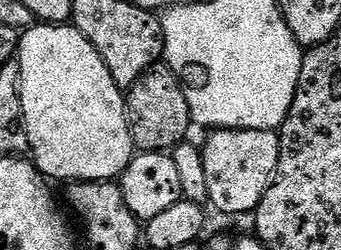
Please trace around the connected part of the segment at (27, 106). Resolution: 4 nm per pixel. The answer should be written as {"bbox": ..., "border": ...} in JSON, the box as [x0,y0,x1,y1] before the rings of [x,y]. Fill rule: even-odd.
{"bbox":[18,24,134,183],"border":[[[71,24],[29,26],[18,38],[20,91],[24,133],[31,161],[45,179],[65,178],[65,183],[111,182],[119,179],[134,156],[125,95],[114,84],[110,68],[98,56],[94,44]]]}

